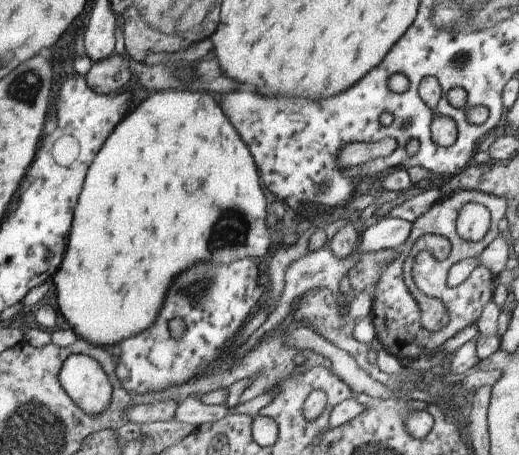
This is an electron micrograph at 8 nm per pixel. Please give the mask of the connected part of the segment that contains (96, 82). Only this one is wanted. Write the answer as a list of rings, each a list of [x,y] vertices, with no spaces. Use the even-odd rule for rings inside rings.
[[[115,53],[106,59],[94,62],[85,75],[88,87],[97,94],[120,91],[132,77],[129,64],[128,59]]]

